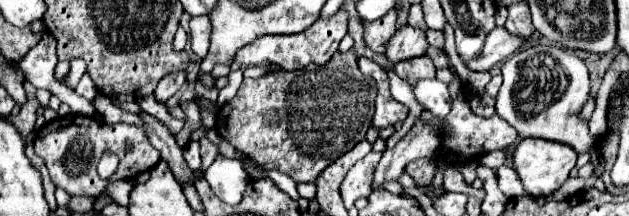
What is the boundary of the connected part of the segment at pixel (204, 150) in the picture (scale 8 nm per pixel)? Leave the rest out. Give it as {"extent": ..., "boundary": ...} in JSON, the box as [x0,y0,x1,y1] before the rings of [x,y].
{"extent":[199,138,219,172],"boundary":[[[201,138],[199,144],[201,144],[201,158],[203,158],[203,168],[201,168],[201,170],[205,172],[207,166],[217,158],[219,150],[217,150],[217,146],[215,146],[211,140],[207,140],[207,138]]]}

